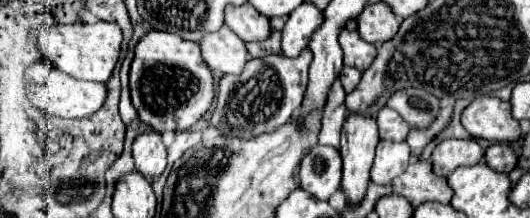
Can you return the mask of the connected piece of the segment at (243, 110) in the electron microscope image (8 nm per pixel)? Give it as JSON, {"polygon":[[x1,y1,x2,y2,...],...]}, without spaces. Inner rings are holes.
{"polygon":[[306,47,294,59,284,59,284,55,268,55,264,59,248,61,240,75,224,75,218,85,212,125,218,127,224,137,256,137,278,129,290,121,302,105,310,63,312,51]]}

